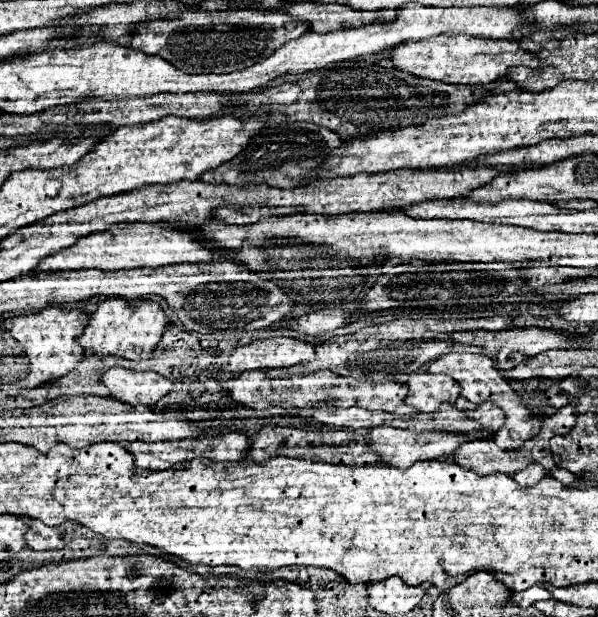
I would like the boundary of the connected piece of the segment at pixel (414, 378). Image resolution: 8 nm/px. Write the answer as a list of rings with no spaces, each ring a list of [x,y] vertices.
[[[410,374],[406,404],[420,412],[436,412],[440,404],[454,404],[460,396],[460,386],[446,374]]]

